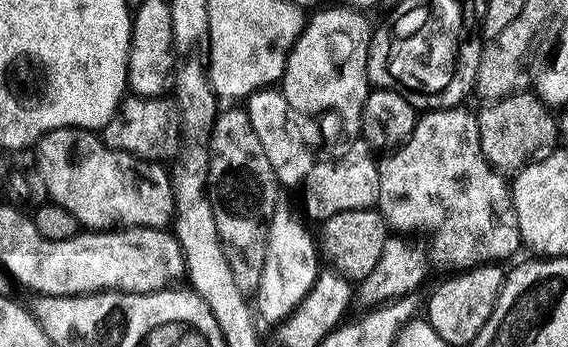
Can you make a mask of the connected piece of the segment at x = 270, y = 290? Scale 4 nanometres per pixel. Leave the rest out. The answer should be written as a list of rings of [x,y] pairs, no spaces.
[[[287,204],[279,205],[270,225],[270,239],[268,240],[268,256],[264,264],[264,276],[260,280],[260,288],[256,295],[256,314],[259,319],[273,324],[281,324],[291,318],[300,308],[300,304],[312,292],[320,273],[320,246],[310,235],[307,223],[300,217],[299,211]]]

